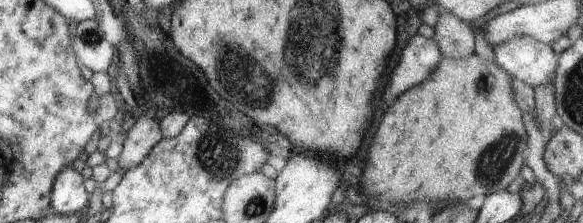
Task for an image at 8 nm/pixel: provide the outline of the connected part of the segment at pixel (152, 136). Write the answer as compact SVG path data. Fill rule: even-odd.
M139 116L122 142L122 151L116 158L118 166L125 171L138 164L162 135L158 121L152 117Z

